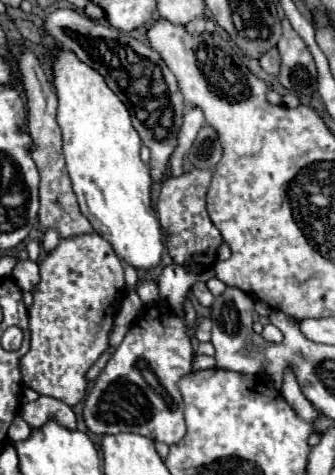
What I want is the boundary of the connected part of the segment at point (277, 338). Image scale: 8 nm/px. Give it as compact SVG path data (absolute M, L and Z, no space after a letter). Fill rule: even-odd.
M267 324L265 328L263 328L263 334L261 334L267 342L273 342L273 344L279 344L279 342L283 342L283 334L281 334L281 330L277 328L277 326L273 326L273 324Z

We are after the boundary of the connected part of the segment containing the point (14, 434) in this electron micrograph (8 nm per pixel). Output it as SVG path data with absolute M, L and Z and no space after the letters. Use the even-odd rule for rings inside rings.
M17 414L11 428L9 428L9 440L11 442L21 442L21 440L27 440L31 436L31 428L27 426L27 422Z

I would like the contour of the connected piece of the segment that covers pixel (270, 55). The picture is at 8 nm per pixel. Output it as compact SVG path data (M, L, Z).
M273 46L269 52L263 52L257 60L259 60L259 66L261 66L267 74L277 74L277 72L279 72L281 56L279 56L279 52L277 52L277 46Z

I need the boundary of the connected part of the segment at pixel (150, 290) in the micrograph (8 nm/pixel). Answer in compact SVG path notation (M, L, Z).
M139 280L135 290L137 290L139 298L143 300L143 304L153 304L153 302L159 300L159 288L157 288L157 284L151 282L151 280Z

